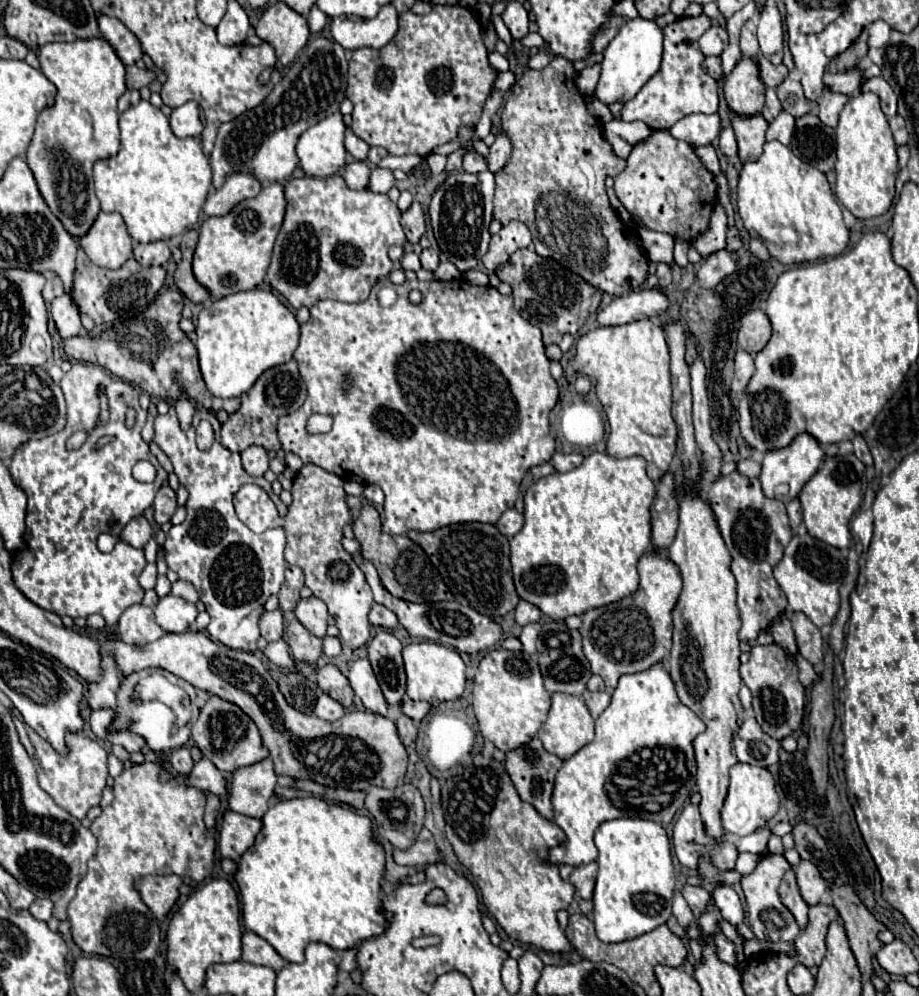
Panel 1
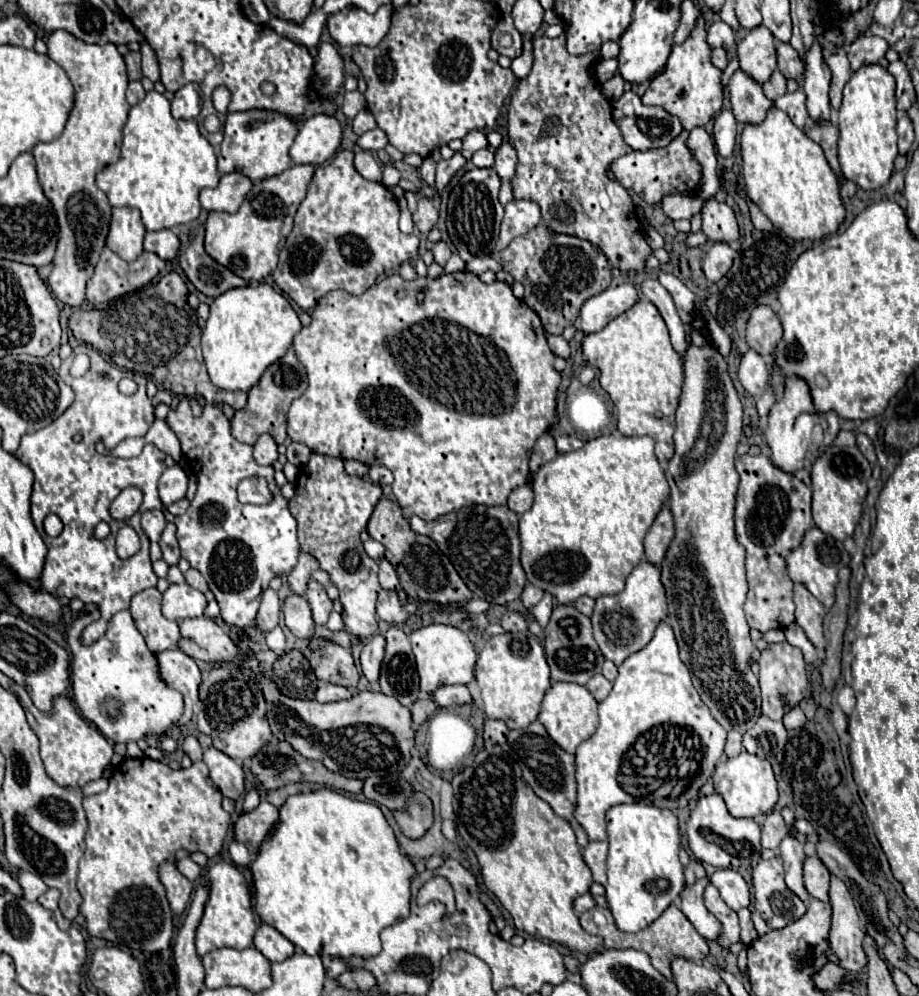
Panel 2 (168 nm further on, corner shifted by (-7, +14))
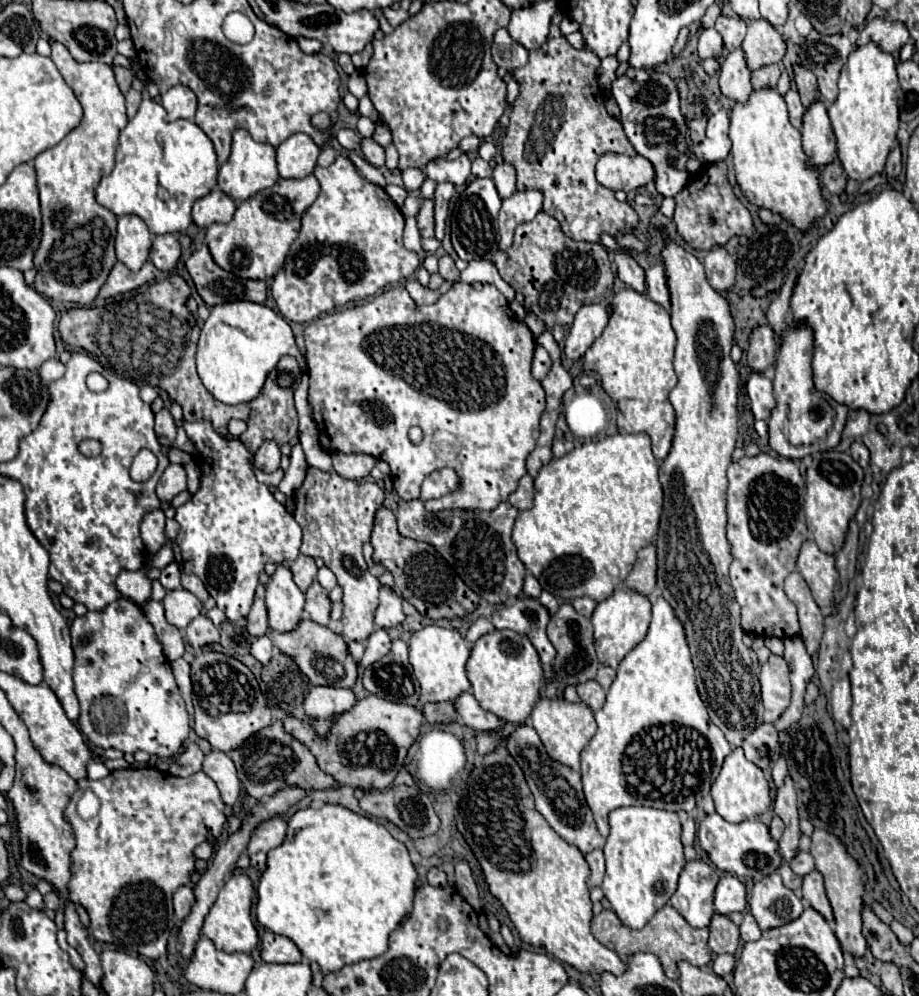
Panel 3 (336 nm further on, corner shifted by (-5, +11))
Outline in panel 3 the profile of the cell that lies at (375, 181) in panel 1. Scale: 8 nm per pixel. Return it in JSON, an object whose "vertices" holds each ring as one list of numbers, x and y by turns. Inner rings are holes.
{"vertices":[[364,138,364,142,362,142,362,154,376,168,384,166,384,148,380,144,372,142,372,138]]}

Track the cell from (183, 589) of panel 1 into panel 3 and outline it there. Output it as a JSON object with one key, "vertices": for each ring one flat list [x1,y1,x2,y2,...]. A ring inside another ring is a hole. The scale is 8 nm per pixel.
{"vertices":[[182,574,182,586,184,586,188,592,192,592,196,598,200,598,202,602,206,602,206,600,208,600,208,592,206,592,206,588,204,588,204,584,200,582,200,578,198,578,198,576]]}

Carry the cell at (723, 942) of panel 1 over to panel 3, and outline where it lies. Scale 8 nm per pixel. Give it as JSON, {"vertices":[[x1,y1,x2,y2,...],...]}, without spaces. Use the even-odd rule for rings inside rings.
{"vertices":[[694,860,684,866,680,874,678,890,670,898,670,904,686,918,694,928,706,928,714,912,714,888,718,874,706,860]]}

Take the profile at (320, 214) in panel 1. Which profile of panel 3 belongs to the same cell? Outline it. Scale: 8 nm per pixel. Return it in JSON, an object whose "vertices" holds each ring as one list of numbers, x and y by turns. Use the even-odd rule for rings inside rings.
{"vertices":[[338,154,330,166,316,166,314,176,318,178,322,190,316,202,304,212,298,238,290,246,284,268,274,276,270,288,282,316,292,322,310,322,320,314,342,308,352,300,372,296,390,284,400,284,410,278,420,264,418,254,406,250,402,244,404,216,398,206,390,200,384,188,364,180,348,156]]}

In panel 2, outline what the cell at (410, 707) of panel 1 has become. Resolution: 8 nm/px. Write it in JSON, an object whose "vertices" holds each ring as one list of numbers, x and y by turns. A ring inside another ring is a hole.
{"vertices":[[442,685,436,689,436,693,432,693,432,697,440,707,458,707,472,703,472,695,466,685]]}

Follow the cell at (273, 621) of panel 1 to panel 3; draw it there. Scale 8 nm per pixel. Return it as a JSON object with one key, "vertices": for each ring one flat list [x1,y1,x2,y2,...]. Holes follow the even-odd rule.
{"vertices":[[260,584,258,590,256,590,256,600,254,600,254,606,248,614,248,624,246,624,246,630,252,634,252,636,264,636,268,634,268,616,266,616,266,602,264,602,264,586]]}

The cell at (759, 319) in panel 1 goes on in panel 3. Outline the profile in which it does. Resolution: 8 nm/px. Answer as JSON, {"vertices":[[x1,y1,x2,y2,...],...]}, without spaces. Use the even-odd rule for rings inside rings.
{"vertices":[[760,324,748,340,748,366,756,372,768,370,776,360,776,342,770,324]]}

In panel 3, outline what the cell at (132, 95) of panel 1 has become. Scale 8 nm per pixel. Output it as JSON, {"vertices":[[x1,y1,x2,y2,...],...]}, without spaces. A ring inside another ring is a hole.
{"vertices":[[130,88,130,92,126,94,126,110,128,110,128,116,134,116,138,106,140,106,140,92,136,92,134,88]]}

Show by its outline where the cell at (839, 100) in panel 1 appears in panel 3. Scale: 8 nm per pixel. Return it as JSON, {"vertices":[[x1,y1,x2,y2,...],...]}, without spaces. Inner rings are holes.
{"vertices":[[816,30,798,48,800,64,816,74,818,90,826,102,836,100,838,76,852,50,854,44,846,36,822,36]]}

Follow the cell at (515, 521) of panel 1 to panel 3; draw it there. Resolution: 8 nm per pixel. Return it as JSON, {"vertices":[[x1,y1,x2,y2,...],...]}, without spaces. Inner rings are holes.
{"vertices":[[526,474,526,476,520,478,520,484,518,484,518,488,510,494,508,502,510,502,514,508,518,508,518,510,528,510,528,508,532,508,532,504,534,504,534,480,532,480,532,476]]}

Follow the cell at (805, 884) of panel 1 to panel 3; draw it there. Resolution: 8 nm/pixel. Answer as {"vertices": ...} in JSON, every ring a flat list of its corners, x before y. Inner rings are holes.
{"vertices":[[812,870,802,878,802,892,804,892,804,900,808,900,814,910,818,910,826,920,832,922,832,908,824,892,822,874,818,870]]}

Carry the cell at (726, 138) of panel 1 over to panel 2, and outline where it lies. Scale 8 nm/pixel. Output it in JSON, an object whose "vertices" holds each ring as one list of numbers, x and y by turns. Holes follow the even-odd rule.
{"vertices":[[720,111,714,119,714,147,720,157,730,157,736,145,736,119,732,111]]}

